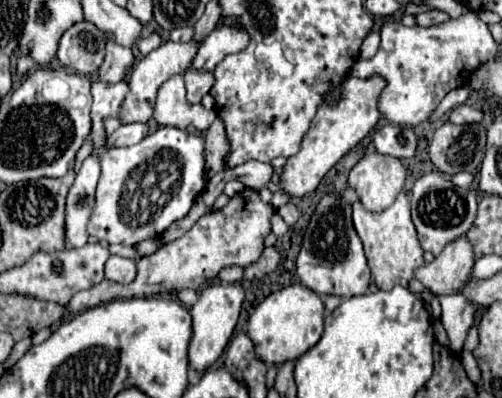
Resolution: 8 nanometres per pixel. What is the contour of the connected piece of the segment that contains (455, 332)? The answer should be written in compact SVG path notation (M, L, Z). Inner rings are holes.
M452 294L452 296L438 296L442 304L442 324L450 338L450 350L460 354L464 340L468 336L470 326L474 324L472 306L464 298L464 294Z

